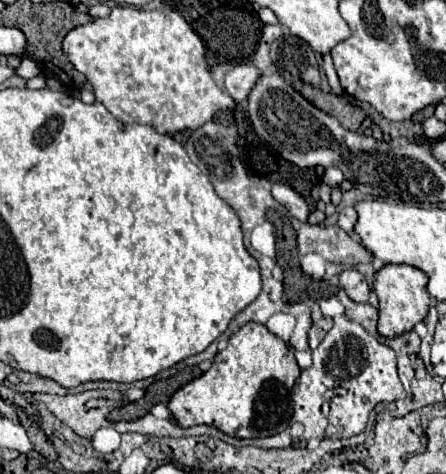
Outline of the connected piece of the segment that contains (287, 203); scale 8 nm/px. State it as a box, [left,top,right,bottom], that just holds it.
[271,184,309,222]

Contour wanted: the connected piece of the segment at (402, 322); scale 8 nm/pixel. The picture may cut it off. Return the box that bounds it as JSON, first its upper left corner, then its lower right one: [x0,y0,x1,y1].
[373,264,429,338]

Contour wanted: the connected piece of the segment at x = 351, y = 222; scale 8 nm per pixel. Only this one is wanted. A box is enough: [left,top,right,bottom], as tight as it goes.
[337,208,357,232]

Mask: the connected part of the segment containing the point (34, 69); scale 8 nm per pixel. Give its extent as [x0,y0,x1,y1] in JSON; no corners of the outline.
[15,58,39,80]

